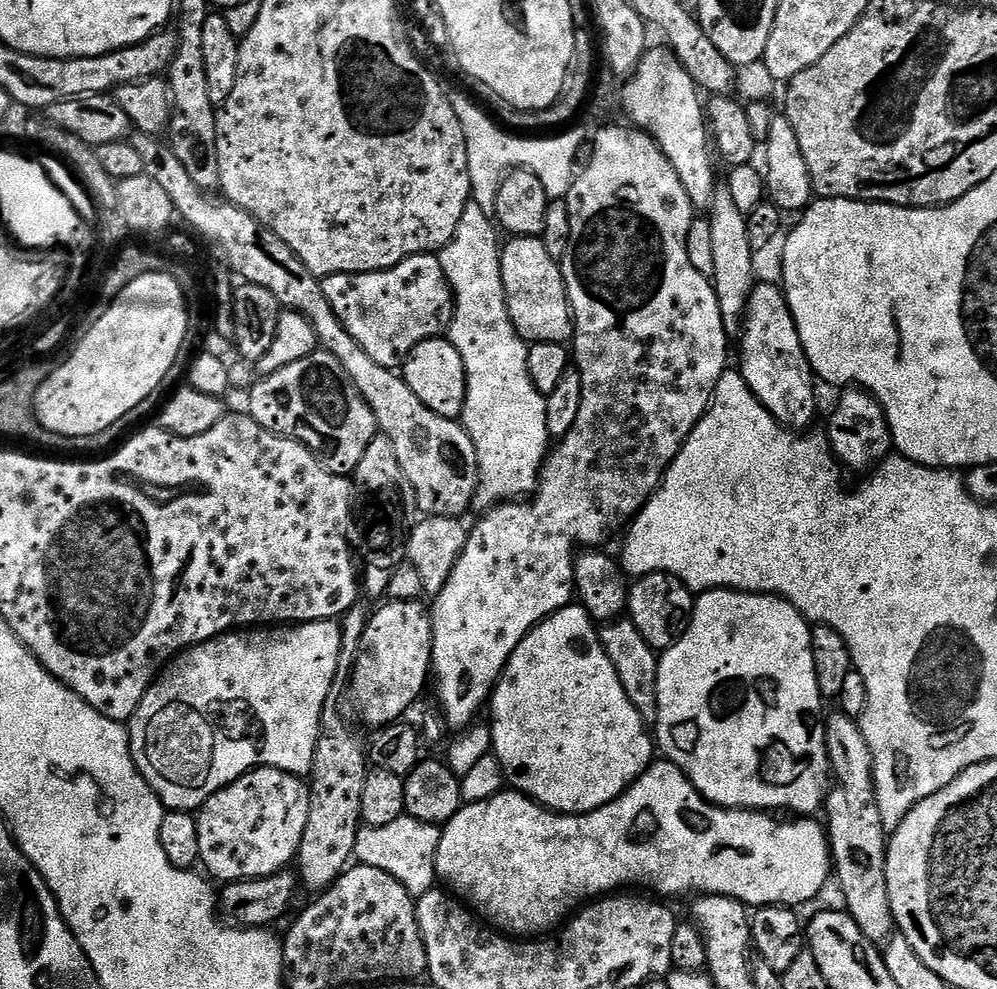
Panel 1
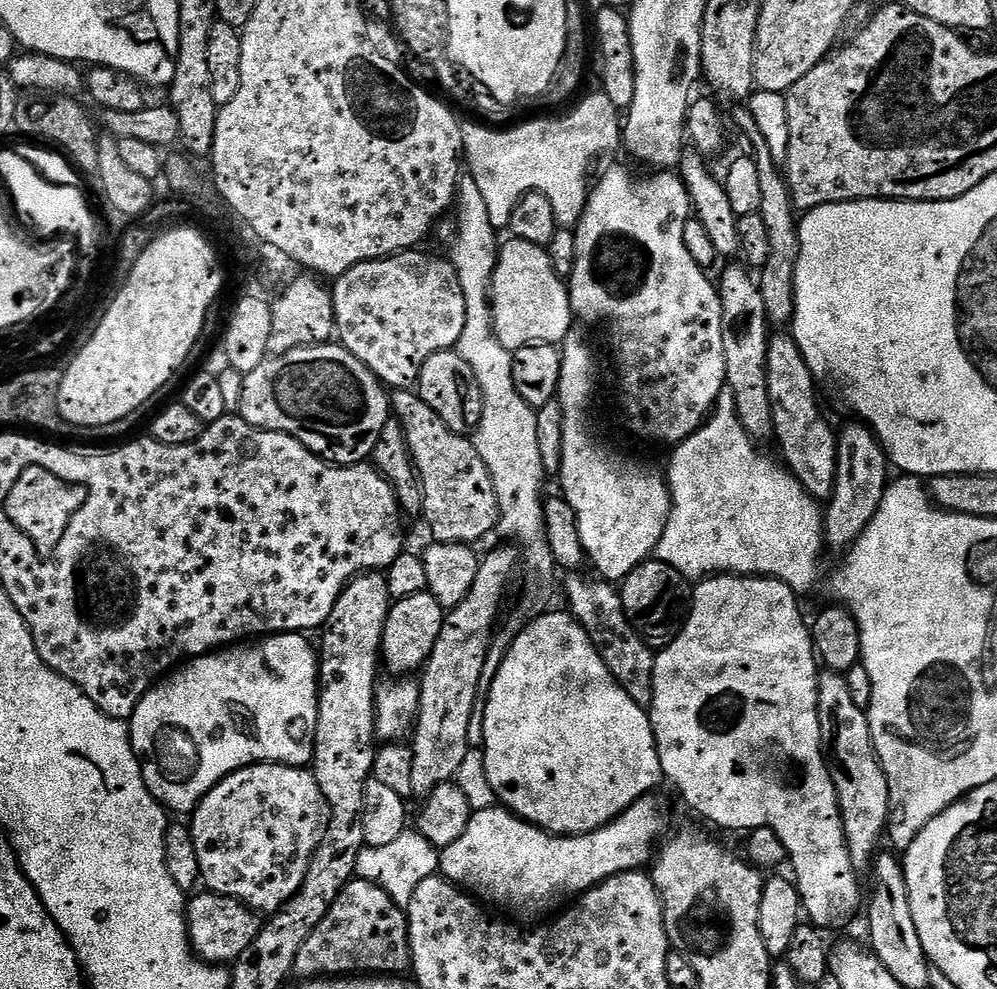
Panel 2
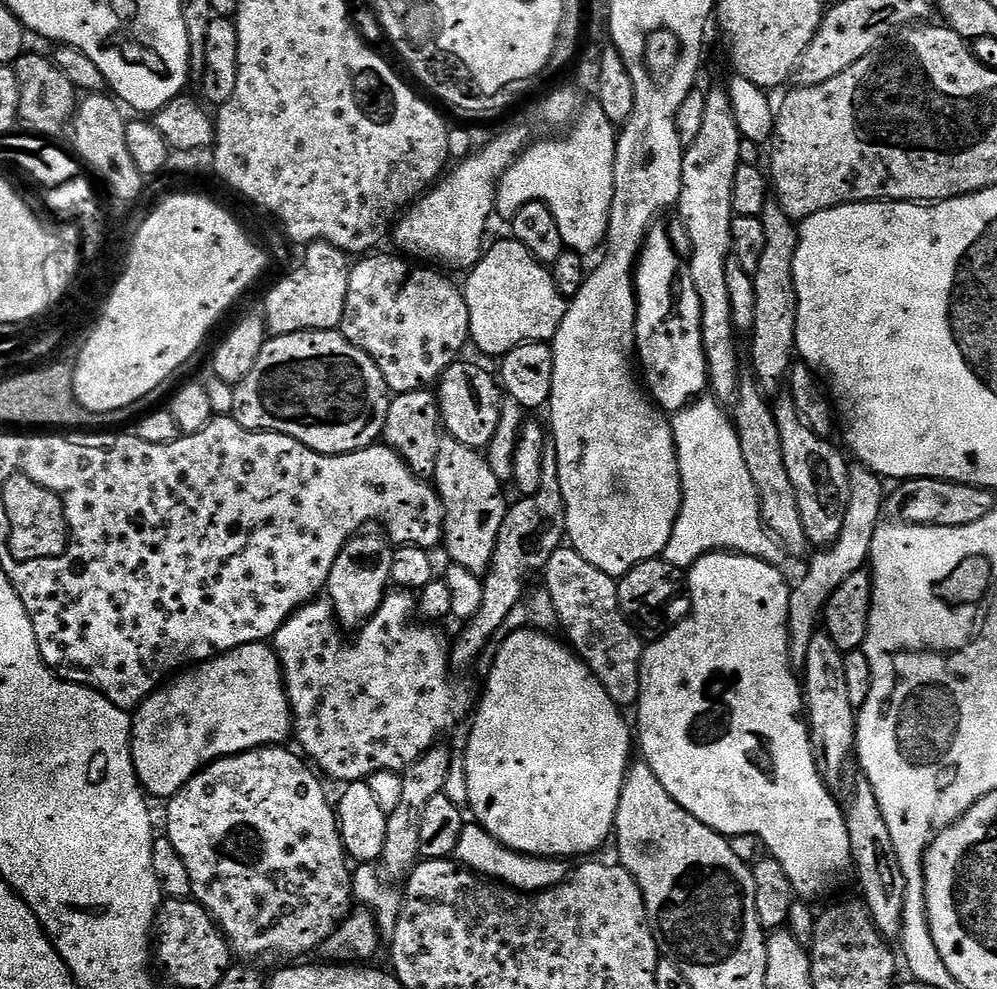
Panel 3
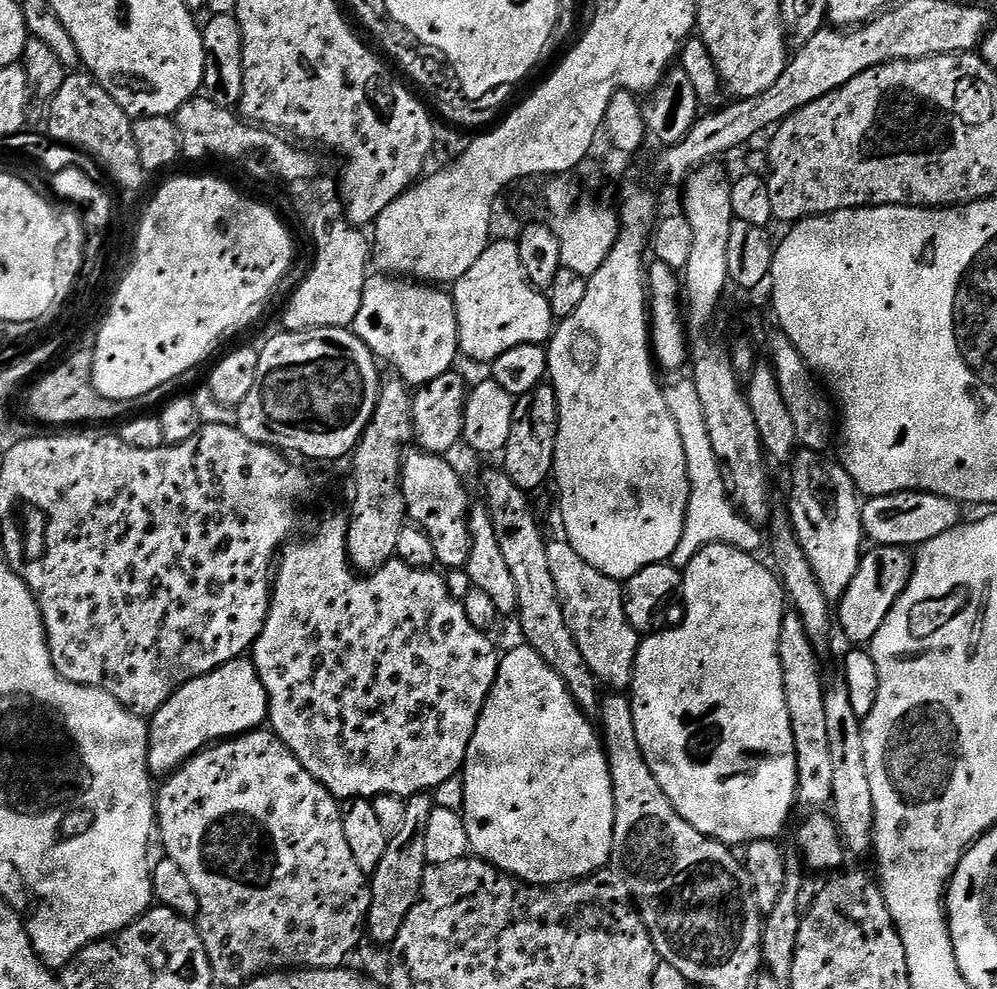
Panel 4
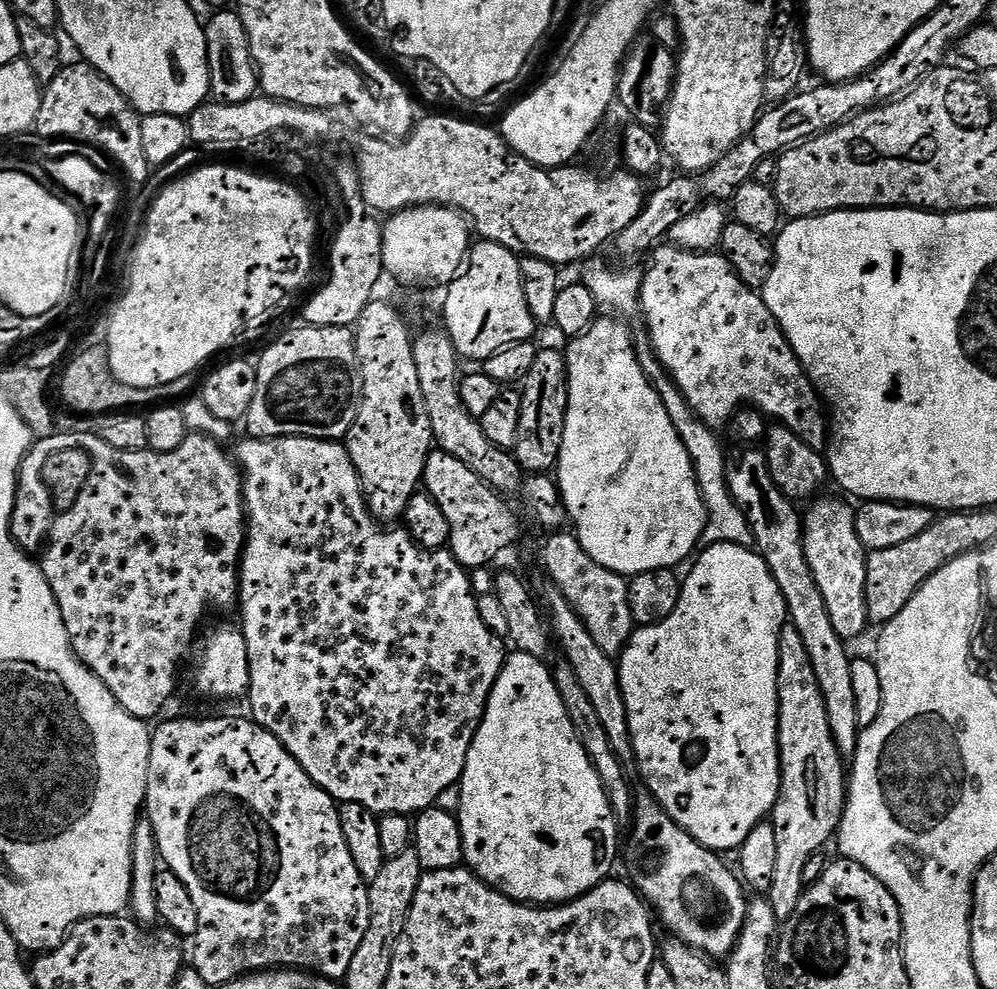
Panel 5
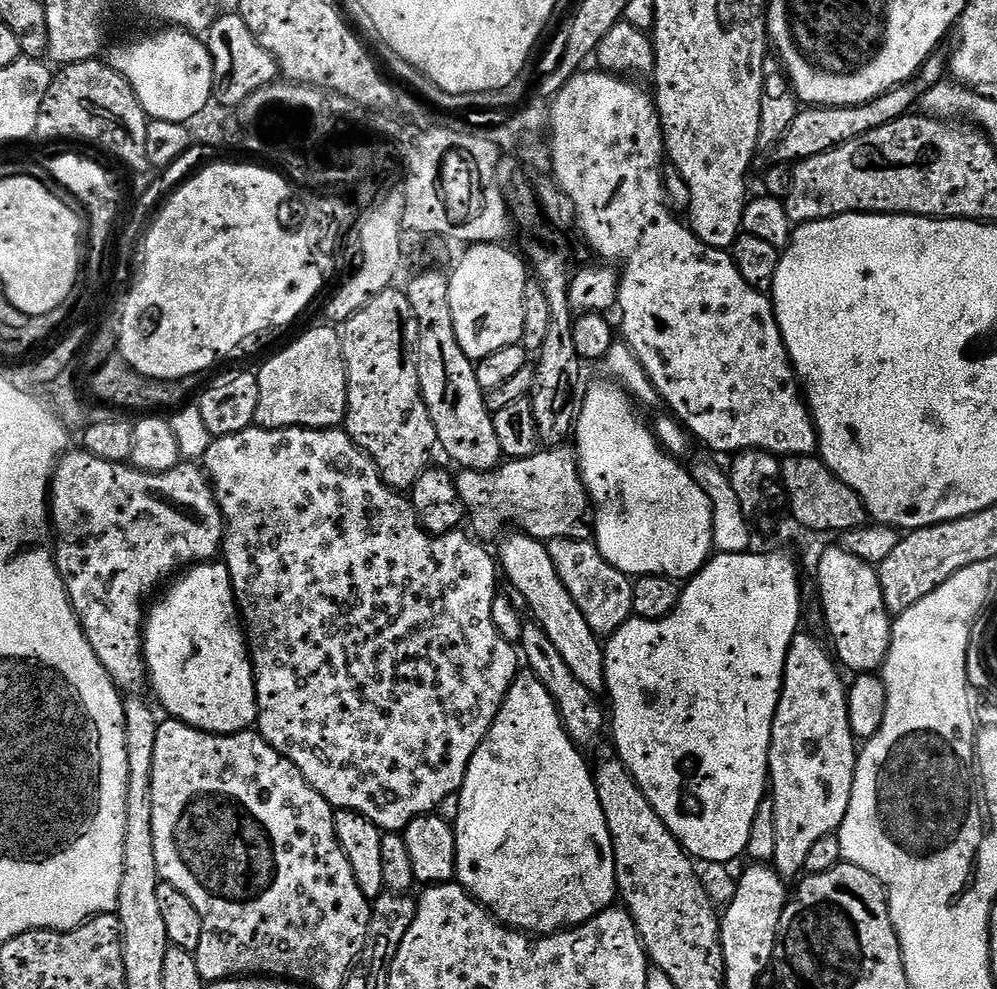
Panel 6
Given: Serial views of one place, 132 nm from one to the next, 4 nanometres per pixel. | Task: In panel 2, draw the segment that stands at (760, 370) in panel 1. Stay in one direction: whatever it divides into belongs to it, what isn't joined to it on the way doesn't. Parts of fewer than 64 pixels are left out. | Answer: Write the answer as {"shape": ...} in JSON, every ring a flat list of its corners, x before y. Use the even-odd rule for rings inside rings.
{"shape":[[784,334,784,336,773,335,768,341,768,357,766,358,766,382,768,383,768,390,770,392,770,406,772,407,772,421,776,427,774,433,775,443,780,443,781,448,784,450,784,456,782,455,783,463,786,465,788,471,792,472,800,482,804,489,811,494,813,500,817,502,827,502,832,499,832,491,836,485,836,438,837,433,832,432,830,425,824,421,824,416,820,413,820,404,816,401,818,397,818,385,815,380,812,379,810,370,806,366,806,358,802,358,802,350,796,345,796,340,790,334]]}

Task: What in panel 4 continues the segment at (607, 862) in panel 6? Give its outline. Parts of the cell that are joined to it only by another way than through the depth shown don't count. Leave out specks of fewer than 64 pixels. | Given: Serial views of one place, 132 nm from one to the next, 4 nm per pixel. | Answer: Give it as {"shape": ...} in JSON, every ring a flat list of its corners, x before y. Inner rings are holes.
{"shape":[[519,647,510,649,508,653,505,651,501,655,496,681,476,723,474,738,470,738,470,746,466,750,462,769,464,778,464,811,462,815,466,822,468,846,479,859,493,864,499,872,522,880,525,884,541,886,571,884,574,880,583,880,585,876,592,876,598,871,607,869,612,859,614,790,608,769,608,756,604,753,602,736,597,725,581,712,572,695,566,690,562,678,558,678,558,674,554,674,554,670,550,670,550,666,546,666,544,659,533,648]]}

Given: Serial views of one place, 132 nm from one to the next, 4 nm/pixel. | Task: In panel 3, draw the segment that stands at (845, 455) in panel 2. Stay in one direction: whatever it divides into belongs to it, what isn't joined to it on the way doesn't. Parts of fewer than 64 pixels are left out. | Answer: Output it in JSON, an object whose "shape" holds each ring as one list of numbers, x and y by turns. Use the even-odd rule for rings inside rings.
{"shape":[[863,466,849,467,848,477,850,478,850,502,846,510,846,522,842,522,842,534,838,534,838,538,827,550,816,550,811,553,807,561,809,562,808,573,794,584,790,591,788,653,792,659,792,667,796,670,804,667,808,647,814,639,814,634,821,627,824,607,828,605,834,590,838,590,838,586,842,586,842,582,846,582,850,574,861,571,869,563,874,534,884,516,885,481]]}

